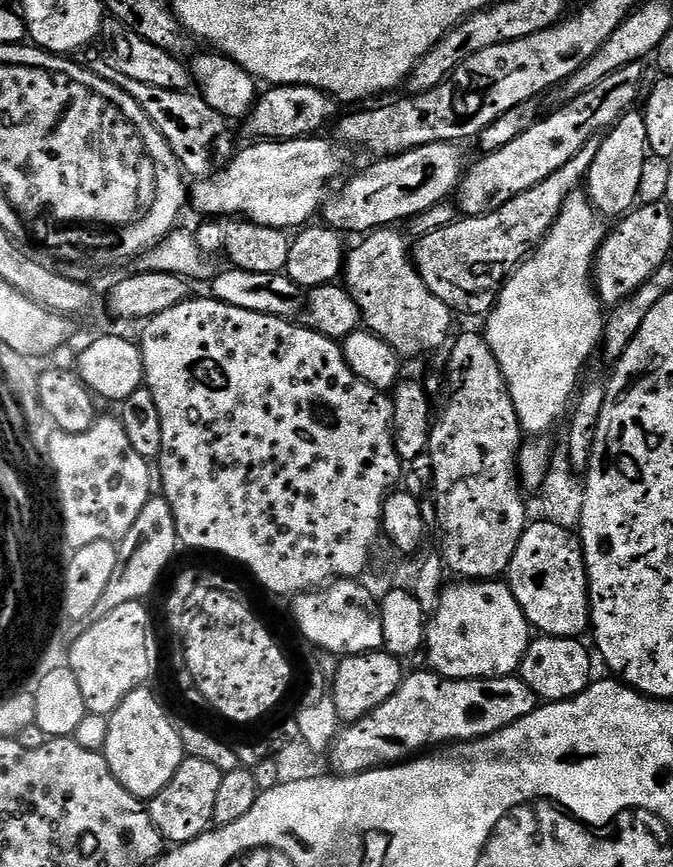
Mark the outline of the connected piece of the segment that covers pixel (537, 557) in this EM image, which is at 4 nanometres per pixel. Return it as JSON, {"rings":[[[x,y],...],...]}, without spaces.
{"rings":[[[545,518],[533,519],[525,528],[514,550],[514,558],[506,573],[506,583],[514,594],[518,606],[522,606],[524,617],[537,633],[545,636],[580,638],[589,631],[588,571],[584,565],[584,547],[580,544],[580,537],[575,531],[564,529]]]}

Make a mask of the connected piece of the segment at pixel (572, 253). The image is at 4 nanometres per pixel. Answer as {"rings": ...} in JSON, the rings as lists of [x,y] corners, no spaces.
{"rings":[[[577,190],[570,193],[557,216],[556,223],[545,235],[544,240],[537,245],[535,251],[532,252],[532,254],[528,256],[528,258],[524,260],[524,262],[520,264],[520,266],[516,268],[516,270],[512,272],[509,278],[503,283],[503,288],[501,288],[499,295],[496,298],[495,307],[486,316],[488,325],[486,325],[485,328],[482,328],[482,335],[484,339],[488,341],[490,350],[494,350],[494,358],[498,358],[498,366],[502,370],[504,381],[508,384],[508,393],[514,402],[514,410],[520,419],[521,429],[523,429],[525,433],[544,434],[544,431],[546,431],[547,428],[563,414],[564,407],[566,407],[566,412],[566,409],[569,407],[570,401],[573,399],[574,393],[578,388],[576,379],[579,378],[580,371],[584,368],[584,363],[591,358],[592,351],[595,350],[596,344],[598,348],[604,335],[605,317],[602,315],[602,312],[600,316],[602,305],[600,297],[596,294],[593,280],[596,251],[600,248],[600,243],[603,242],[606,235],[606,227],[604,228],[603,223],[605,223],[605,221],[602,219],[602,216],[592,207],[591,201],[583,191]]]}

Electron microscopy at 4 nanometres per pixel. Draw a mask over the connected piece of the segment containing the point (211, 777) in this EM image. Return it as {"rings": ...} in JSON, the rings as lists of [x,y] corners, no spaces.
{"rings":[[[187,757],[178,766],[174,778],[151,800],[146,807],[154,826],[160,831],[160,837],[169,845],[185,844],[198,838],[213,827],[214,801],[224,773],[210,762],[202,762],[202,758]]]}

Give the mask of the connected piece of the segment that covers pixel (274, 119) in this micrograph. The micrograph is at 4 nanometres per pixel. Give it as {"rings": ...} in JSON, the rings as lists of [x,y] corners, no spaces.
{"rings":[[[278,84],[261,91],[256,105],[246,117],[248,132],[257,141],[261,140],[302,140],[305,136],[317,135],[321,130],[337,119],[337,101],[314,86],[301,84]]]}

